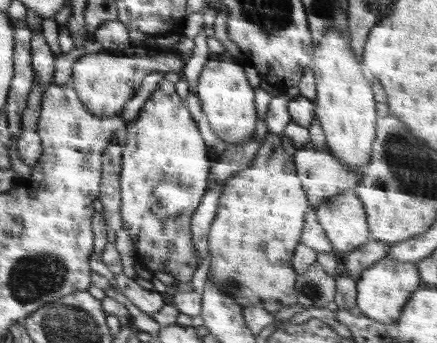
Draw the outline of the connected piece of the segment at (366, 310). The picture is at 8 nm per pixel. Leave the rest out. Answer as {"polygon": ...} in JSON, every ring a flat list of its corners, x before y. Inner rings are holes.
{"polygon":[[386,257,381,259,372,267,365,269,357,281,357,306,366,317,379,322,380,326,387,327,397,323,409,299,420,287,419,273,412,263,400,263]]}

